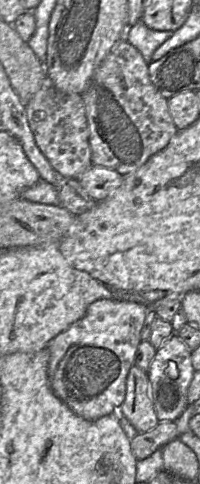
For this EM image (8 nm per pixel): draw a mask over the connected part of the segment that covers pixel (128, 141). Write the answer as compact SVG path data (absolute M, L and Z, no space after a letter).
M125 38L114 45L98 66L82 98L93 165L115 170L123 177L136 171L152 155L164 149L178 131L169 111L168 100L156 90L150 80L147 62Z

